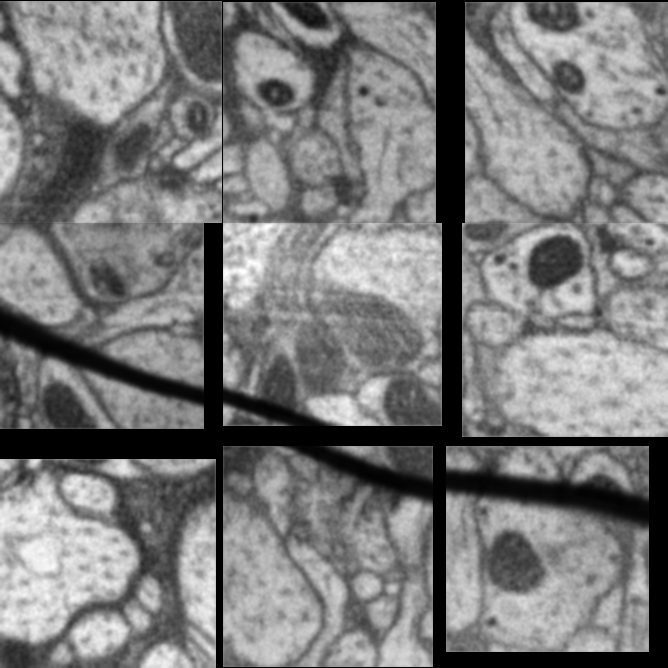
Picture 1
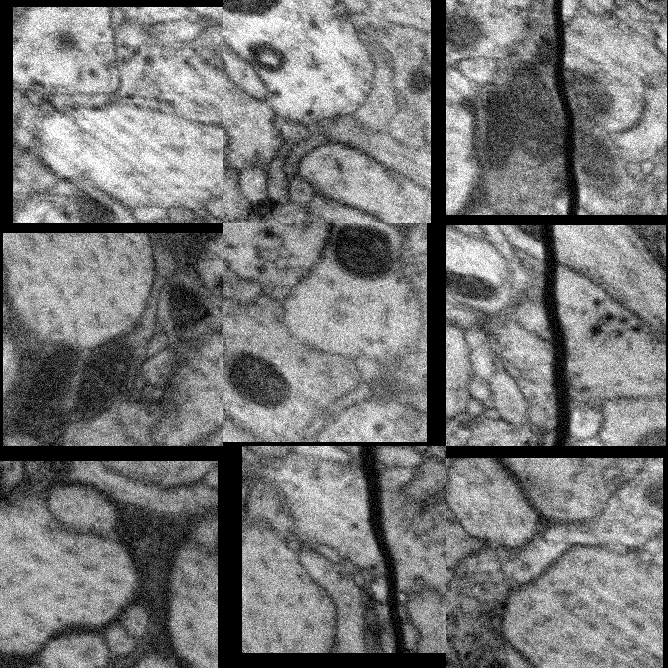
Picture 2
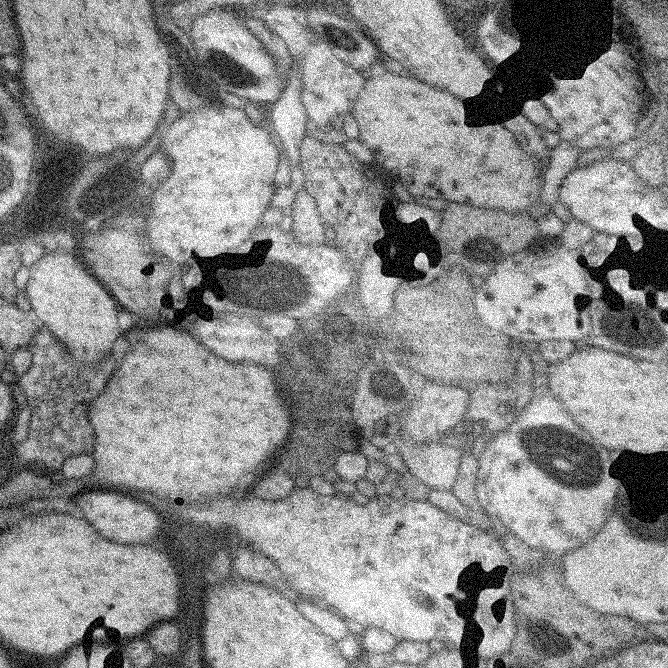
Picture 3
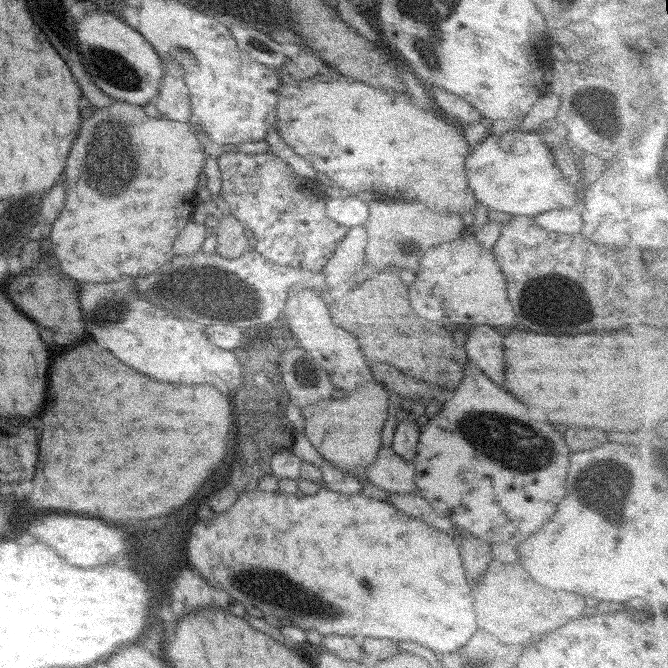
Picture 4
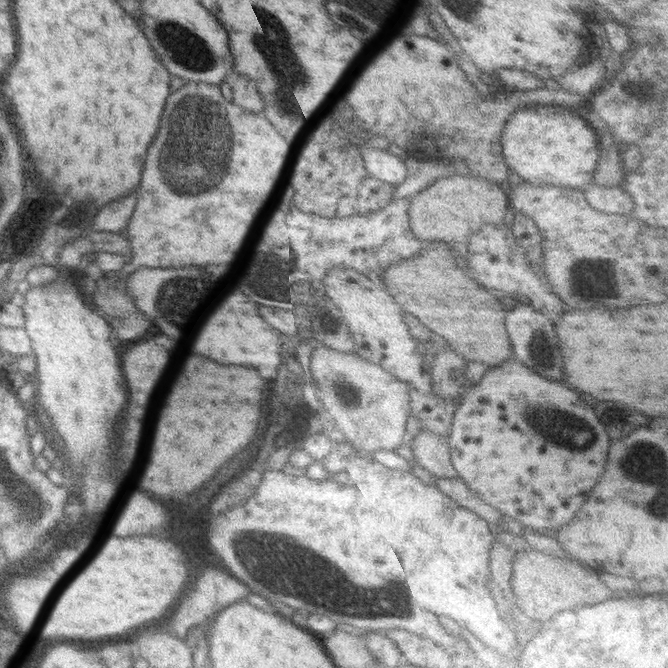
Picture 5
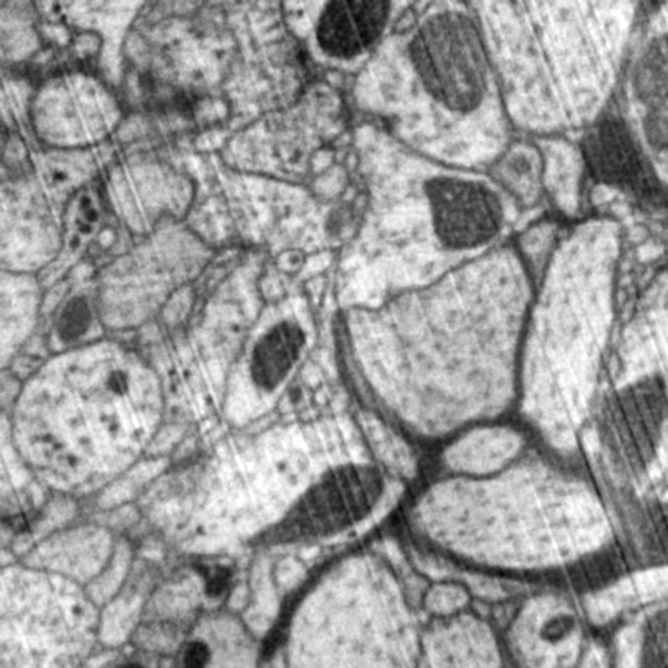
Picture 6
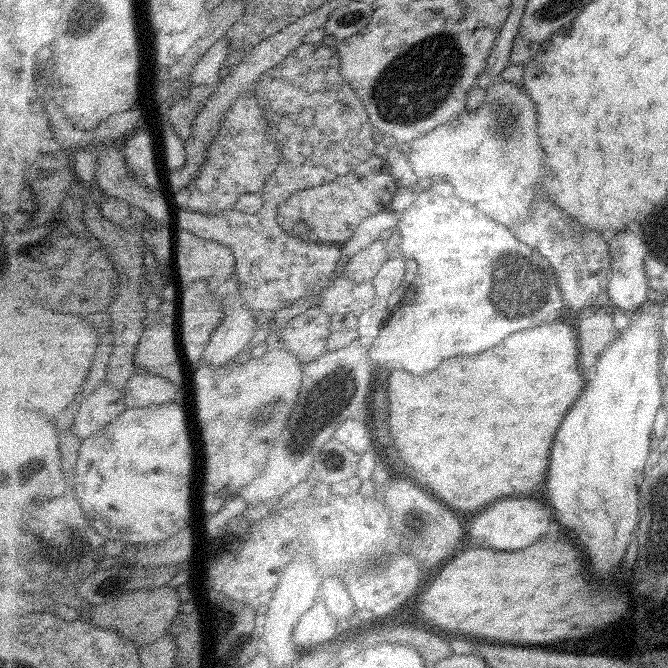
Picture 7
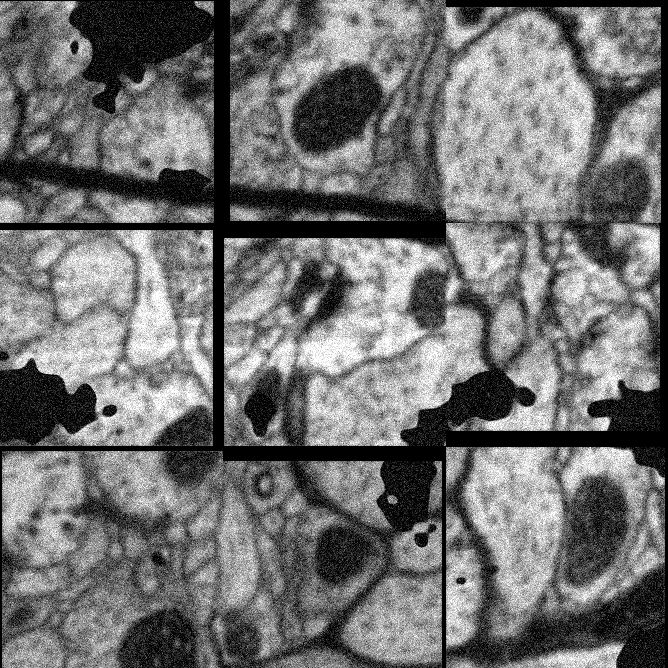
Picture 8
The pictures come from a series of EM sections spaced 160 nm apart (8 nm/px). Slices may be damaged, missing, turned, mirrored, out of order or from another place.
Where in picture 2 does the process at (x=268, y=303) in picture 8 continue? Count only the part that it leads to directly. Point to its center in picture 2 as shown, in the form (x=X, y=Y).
(x=508, y=398)

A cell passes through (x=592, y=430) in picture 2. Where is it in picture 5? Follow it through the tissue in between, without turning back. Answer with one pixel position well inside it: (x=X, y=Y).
(x=383, y=167)

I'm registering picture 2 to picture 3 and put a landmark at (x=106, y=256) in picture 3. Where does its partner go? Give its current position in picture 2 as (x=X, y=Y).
(x=529, y=472)

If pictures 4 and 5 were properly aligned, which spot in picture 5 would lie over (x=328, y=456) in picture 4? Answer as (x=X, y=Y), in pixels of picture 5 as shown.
(x=354, y=417)

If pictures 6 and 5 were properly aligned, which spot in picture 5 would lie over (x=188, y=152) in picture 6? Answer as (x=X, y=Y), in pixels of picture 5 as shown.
(x=423, y=187)

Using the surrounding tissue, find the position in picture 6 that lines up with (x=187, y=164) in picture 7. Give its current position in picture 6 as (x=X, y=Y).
(x=145, y=107)

